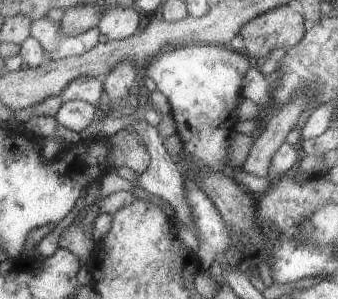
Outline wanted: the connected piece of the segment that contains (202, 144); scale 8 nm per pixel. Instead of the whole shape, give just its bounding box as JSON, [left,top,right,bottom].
[146,45,272,199]

